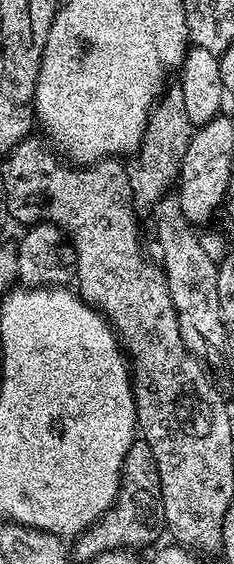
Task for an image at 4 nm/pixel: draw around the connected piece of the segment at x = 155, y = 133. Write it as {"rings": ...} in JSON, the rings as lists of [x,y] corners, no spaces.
{"rings":[[[171,84],[155,103],[146,124],[144,139],[137,153],[133,154],[131,161],[134,162],[129,162],[128,165],[135,206],[153,207],[175,186],[179,180],[181,161],[184,159],[184,153],[188,150],[189,141],[193,139],[195,130],[196,126],[189,121],[187,108],[184,107],[184,91],[181,84]]]}

